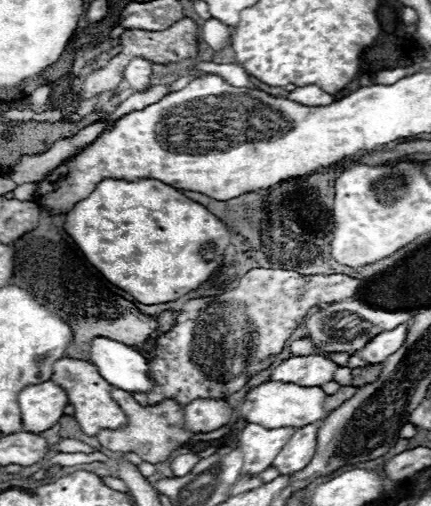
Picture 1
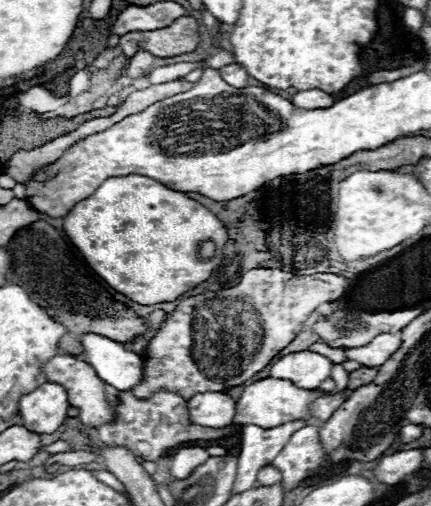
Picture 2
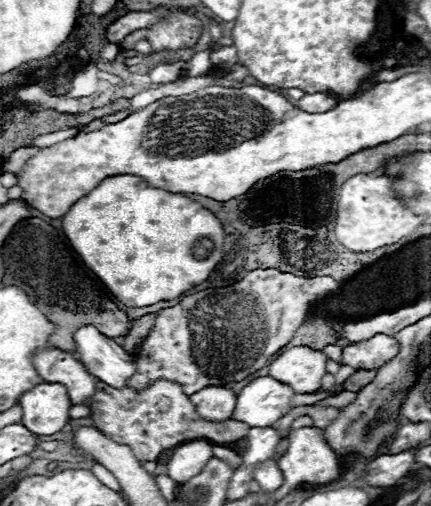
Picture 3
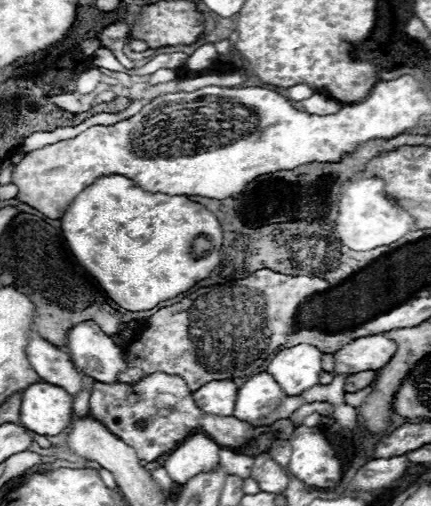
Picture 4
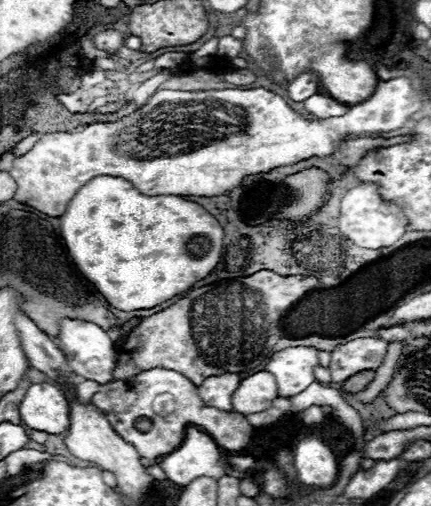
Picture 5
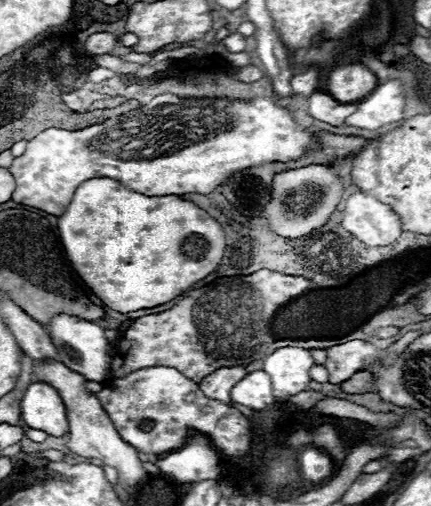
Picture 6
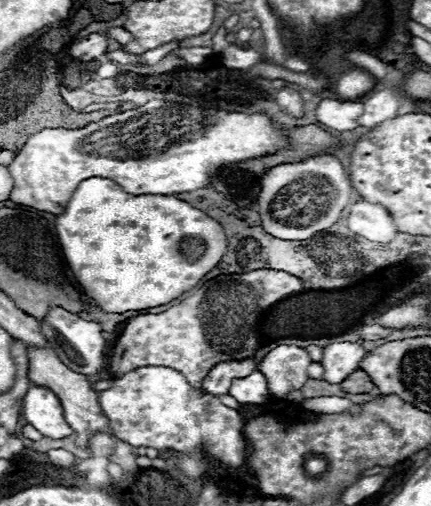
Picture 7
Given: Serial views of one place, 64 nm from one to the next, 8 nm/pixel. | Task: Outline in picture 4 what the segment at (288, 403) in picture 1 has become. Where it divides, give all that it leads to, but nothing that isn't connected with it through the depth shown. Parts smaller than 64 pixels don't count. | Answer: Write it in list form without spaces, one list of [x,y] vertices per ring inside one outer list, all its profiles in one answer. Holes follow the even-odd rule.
[[[260,372],[238,388],[234,416],[252,424],[254,420],[270,414],[284,398],[286,394],[276,384],[274,376],[268,372]]]

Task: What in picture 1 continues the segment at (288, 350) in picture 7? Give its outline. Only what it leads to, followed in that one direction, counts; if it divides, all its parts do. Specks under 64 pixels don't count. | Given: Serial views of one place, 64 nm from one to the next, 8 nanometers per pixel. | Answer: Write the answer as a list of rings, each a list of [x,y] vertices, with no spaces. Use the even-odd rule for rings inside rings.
[[[308,354],[308,356],[290,356],[288,360],[280,362],[274,372],[272,380],[292,382],[300,386],[322,386],[330,380],[334,380],[338,364],[332,360],[320,356],[320,354]]]

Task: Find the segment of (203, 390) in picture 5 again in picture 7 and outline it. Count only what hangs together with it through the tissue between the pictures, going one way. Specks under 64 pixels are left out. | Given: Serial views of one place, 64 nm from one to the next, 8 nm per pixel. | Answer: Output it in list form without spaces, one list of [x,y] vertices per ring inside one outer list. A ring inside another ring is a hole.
[[[254,356],[244,358],[244,360],[228,360],[228,362],[220,362],[216,364],[216,368],[212,368],[212,372],[204,378],[204,390],[212,396],[220,396],[220,394],[228,394],[228,388],[232,384],[234,378],[240,376],[248,376],[250,372],[256,370],[254,364]]]

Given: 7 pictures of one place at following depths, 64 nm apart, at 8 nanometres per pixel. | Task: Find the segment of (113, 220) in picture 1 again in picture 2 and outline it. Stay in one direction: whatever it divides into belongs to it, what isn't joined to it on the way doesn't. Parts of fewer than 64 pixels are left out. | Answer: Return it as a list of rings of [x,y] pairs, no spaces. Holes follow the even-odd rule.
[[[130,174],[130,176],[112,176],[104,180],[92,196],[80,200],[64,218],[64,232],[72,240],[72,244],[82,252],[88,266],[116,292],[124,294],[128,300],[152,306],[158,302],[172,302],[180,298],[184,292],[202,284],[212,270],[222,260],[222,248],[228,242],[228,234],[224,224],[202,204],[184,196],[182,192],[174,192],[146,176]],[[212,240],[216,244],[216,252],[212,258],[200,258],[200,244]]]

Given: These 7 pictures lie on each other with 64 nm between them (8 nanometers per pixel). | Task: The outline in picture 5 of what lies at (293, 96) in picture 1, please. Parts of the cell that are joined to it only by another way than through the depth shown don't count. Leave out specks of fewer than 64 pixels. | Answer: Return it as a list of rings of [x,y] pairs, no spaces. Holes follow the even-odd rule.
[[[314,94],[314,96],[306,98],[304,108],[308,114],[312,114],[316,118],[334,118],[334,116],[346,114],[346,110],[348,110],[346,104],[330,98],[330,96],[324,96],[324,94]]]

